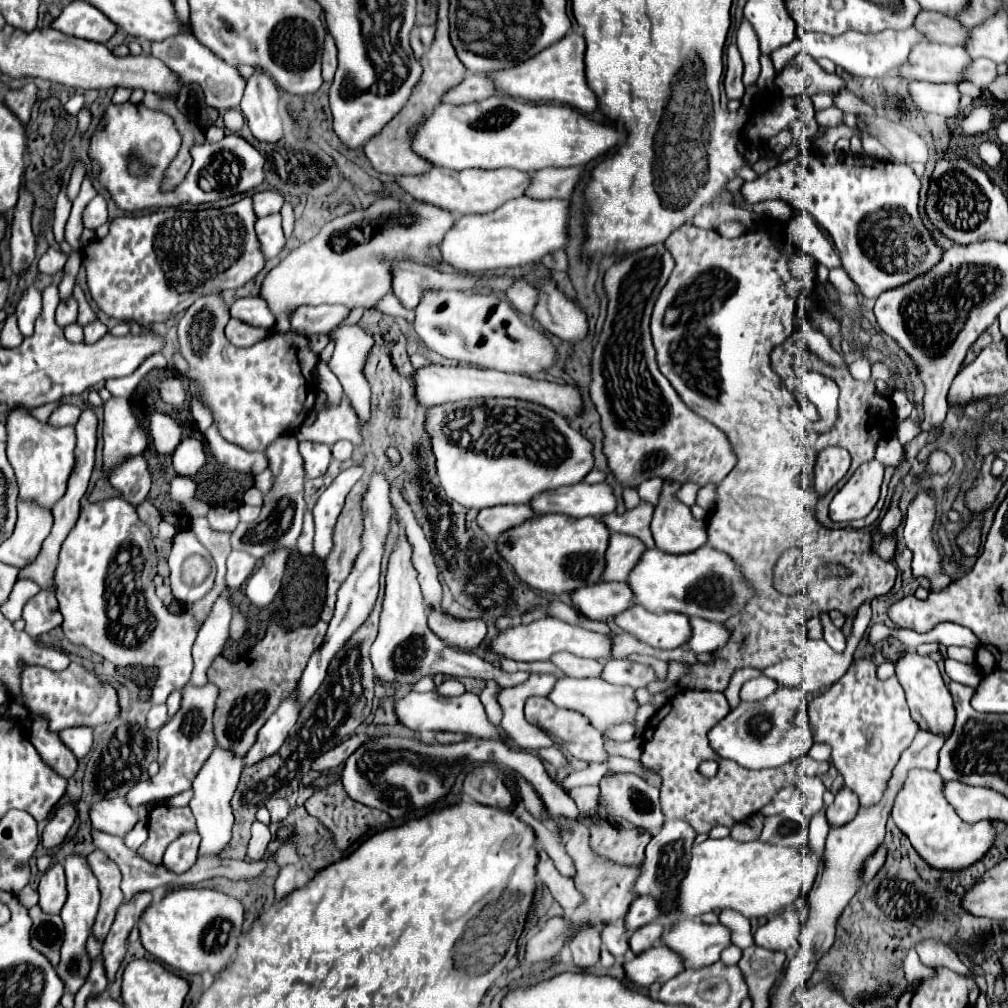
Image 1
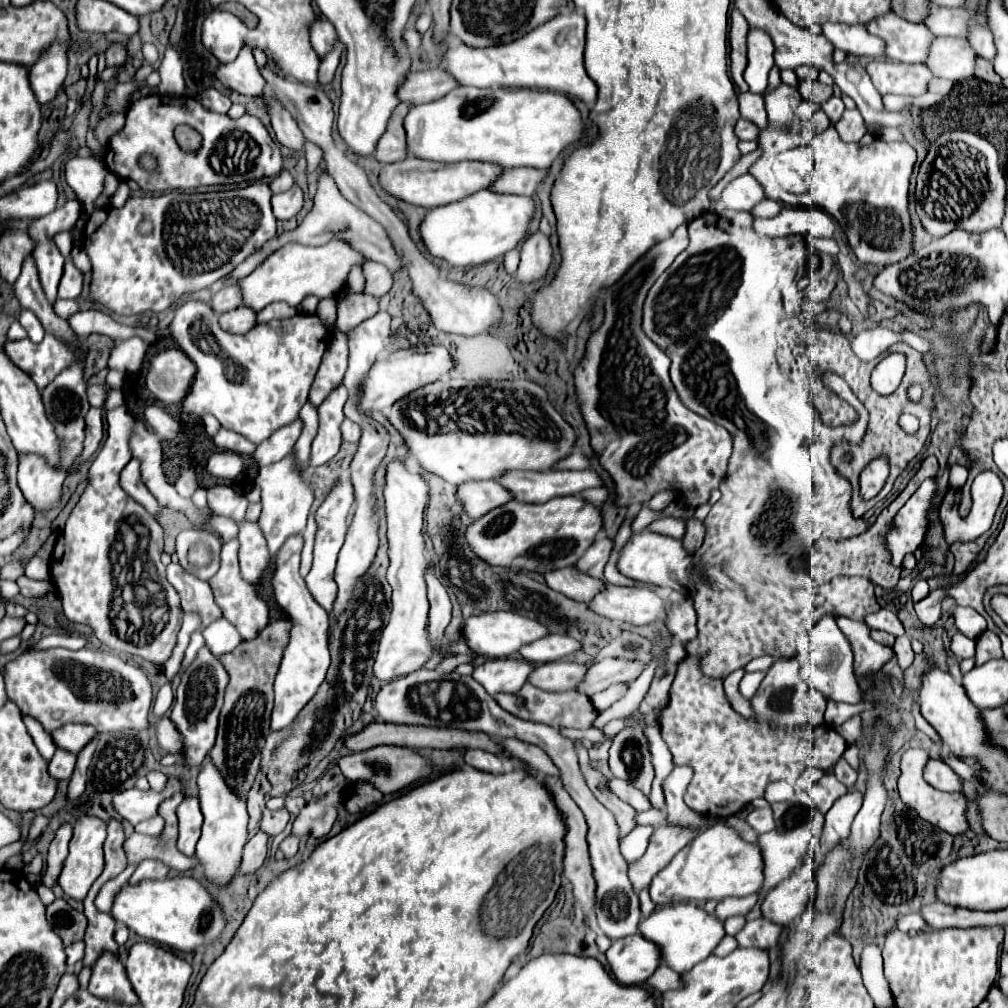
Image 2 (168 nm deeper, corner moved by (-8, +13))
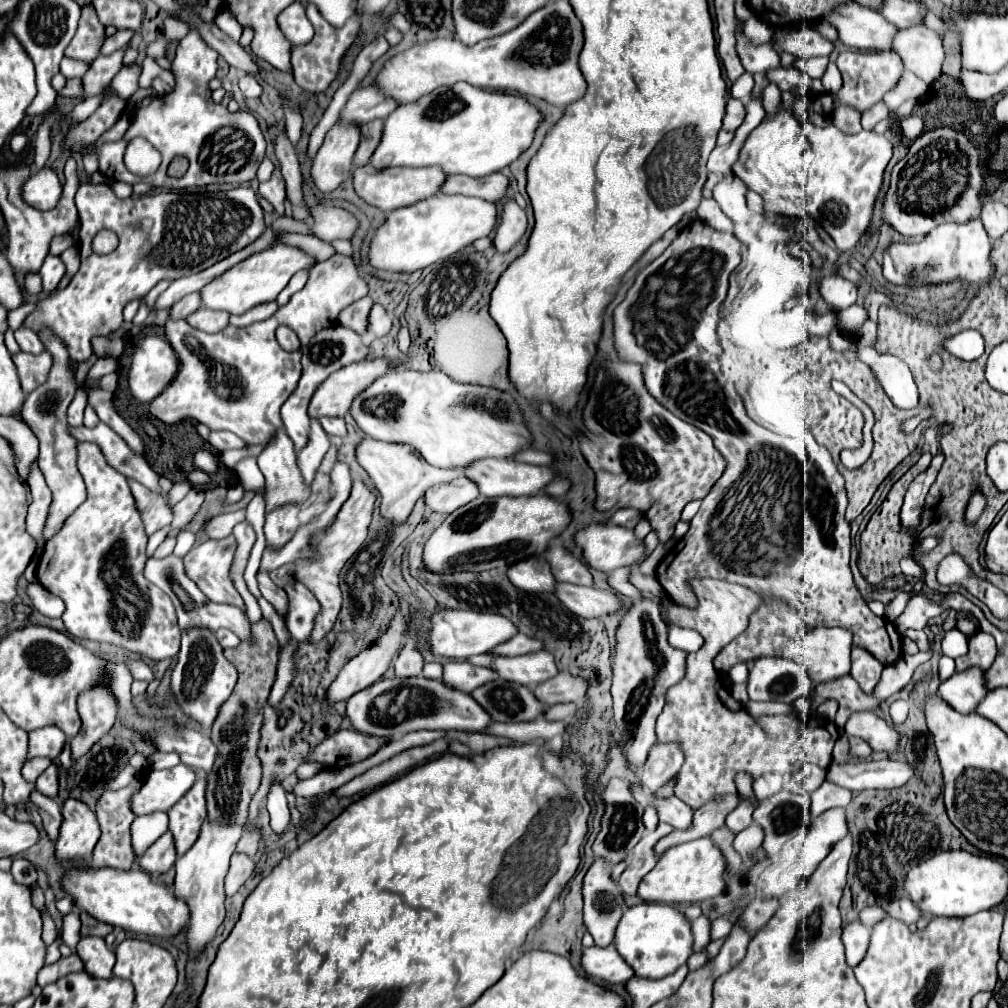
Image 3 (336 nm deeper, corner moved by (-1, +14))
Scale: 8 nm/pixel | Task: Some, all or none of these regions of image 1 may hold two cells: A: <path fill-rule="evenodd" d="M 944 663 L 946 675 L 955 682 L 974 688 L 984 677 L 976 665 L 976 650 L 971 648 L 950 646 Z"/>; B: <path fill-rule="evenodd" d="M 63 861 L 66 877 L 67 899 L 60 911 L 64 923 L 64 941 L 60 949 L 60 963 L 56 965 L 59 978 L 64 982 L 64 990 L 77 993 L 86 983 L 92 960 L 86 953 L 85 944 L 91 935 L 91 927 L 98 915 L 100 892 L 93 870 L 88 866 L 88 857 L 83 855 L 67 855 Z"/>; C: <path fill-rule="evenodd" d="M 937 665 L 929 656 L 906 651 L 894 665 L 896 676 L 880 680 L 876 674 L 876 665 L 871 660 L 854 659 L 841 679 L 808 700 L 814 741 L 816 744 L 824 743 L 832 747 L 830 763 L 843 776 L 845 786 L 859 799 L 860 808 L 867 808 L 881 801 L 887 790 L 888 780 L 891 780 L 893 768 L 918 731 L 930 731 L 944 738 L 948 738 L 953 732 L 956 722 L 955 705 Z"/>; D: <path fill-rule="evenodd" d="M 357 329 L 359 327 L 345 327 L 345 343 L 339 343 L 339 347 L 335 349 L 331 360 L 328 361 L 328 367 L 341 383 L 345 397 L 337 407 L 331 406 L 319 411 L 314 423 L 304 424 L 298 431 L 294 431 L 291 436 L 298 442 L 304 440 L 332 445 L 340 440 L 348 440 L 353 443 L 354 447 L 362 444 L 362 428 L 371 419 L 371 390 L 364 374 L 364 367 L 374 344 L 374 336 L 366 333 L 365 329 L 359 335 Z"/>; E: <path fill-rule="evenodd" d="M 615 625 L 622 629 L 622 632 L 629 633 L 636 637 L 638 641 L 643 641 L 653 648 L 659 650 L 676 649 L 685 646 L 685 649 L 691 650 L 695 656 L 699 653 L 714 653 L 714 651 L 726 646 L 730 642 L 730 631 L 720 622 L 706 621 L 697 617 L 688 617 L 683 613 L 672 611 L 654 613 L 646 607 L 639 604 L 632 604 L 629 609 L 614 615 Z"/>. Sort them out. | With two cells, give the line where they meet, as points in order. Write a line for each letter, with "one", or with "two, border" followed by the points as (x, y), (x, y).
A: two, border (947, 658), (961, 662), (975, 664)
B: one
C: two, border (895, 677), (902, 686), (910, 716), (919, 730)
D: two, border (344, 397), (348, 400), (351, 410), (357, 416), (358, 423), (362, 427)
E: two, border (688, 617), (690, 633), (685, 646)

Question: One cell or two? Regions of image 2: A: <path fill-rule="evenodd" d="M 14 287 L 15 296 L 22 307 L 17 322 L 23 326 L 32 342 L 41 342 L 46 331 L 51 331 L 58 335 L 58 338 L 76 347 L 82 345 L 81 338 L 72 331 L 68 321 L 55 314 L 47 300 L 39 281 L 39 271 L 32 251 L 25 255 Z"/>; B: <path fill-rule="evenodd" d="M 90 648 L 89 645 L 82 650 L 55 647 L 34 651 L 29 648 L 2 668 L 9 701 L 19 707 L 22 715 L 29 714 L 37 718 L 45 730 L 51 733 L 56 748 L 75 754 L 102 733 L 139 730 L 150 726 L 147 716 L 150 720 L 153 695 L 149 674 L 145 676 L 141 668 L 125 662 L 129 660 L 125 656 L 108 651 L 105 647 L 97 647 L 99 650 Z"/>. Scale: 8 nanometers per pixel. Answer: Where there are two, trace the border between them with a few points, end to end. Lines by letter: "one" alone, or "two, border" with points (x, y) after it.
A: two, border (22, 309), (29, 309), (46, 330)
B: two, border (50, 732), (66, 723), (76, 722), (89, 724), (96, 731), (97, 735)

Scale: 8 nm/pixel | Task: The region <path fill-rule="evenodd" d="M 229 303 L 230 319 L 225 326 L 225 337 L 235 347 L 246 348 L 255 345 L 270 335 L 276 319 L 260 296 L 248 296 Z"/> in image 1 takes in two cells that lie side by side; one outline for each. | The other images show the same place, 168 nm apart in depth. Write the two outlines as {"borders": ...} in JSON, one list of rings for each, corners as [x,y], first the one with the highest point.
{"borders":[[[[248,296],[237,299],[235,303],[229,303],[229,315],[232,319],[239,319],[251,326],[261,327],[271,330],[275,327],[276,319],[267,306],[266,301],[260,296]]],[[[230,318],[224,329],[225,337],[235,347],[246,348],[255,345],[270,335],[270,330],[248,325],[239,319]]]]}

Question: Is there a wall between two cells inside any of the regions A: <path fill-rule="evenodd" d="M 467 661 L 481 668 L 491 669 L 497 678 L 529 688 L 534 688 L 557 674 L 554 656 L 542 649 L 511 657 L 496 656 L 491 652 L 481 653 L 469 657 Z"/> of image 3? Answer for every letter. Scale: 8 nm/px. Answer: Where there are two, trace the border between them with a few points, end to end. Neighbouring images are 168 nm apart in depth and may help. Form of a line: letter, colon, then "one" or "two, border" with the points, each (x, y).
A: one

